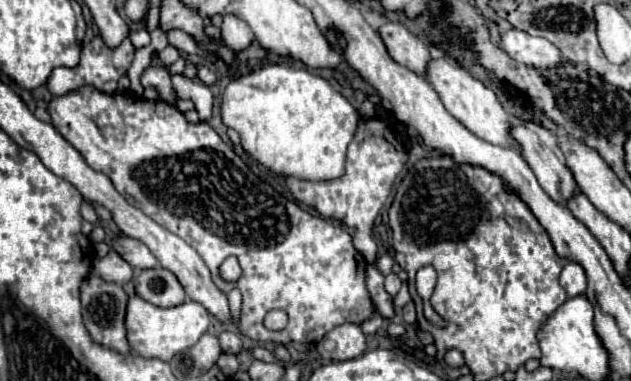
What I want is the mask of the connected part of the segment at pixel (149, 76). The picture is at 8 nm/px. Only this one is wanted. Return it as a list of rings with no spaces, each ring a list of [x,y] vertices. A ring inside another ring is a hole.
[[[152,55],[150,65],[144,69],[144,73],[140,77],[140,83],[142,83],[142,87],[150,87],[152,85],[154,89],[158,89],[160,99],[164,99],[166,103],[174,103],[176,101],[174,89],[170,85],[170,75],[164,69],[164,63],[158,59],[158,55]]]

